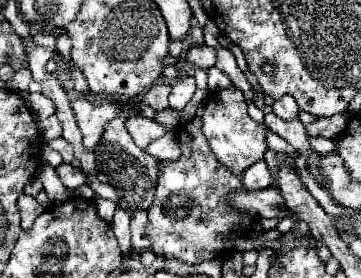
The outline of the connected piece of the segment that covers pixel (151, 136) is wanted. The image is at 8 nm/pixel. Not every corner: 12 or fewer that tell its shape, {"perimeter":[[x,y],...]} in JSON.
{"perimeter":[[142,115],[128,117],[126,129],[140,149],[168,131]]}

